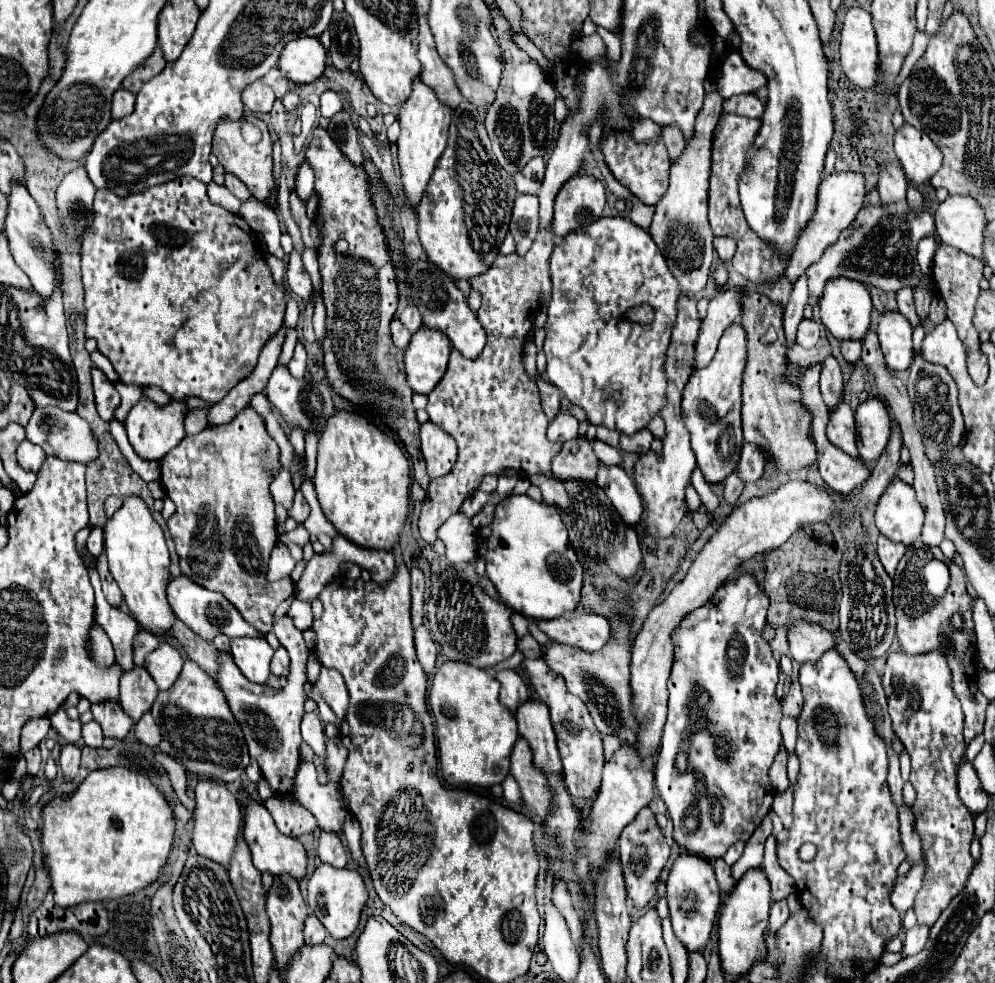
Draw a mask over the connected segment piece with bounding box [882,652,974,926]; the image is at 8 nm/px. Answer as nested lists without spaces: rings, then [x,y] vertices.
[[[904,652],[888,654],[882,682],[888,696],[888,712],[894,732],[912,758],[910,782],[916,790],[912,810],[928,856],[928,872],[924,886],[916,896],[914,912],[920,926],[932,926],[940,912],[950,904],[952,896],[964,888],[974,866],[970,854],[974,814],[968,812],[964,802],[958,798],[956,786],[956,768],[964,760],[966,750],[962,736],[962,708],[952,692],[950,668],[940,652],[928,652],[922,656],[910,656]]]

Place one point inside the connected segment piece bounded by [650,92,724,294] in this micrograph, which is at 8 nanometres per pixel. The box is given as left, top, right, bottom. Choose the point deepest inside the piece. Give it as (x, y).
(680, 228)

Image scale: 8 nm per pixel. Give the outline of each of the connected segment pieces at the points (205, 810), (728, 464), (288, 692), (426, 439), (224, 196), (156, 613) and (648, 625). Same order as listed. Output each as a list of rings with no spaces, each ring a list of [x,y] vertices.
[[[200,780],[196,784],[194,792],[196,792],[194,834],[192,834],[194,848],[200,856],[204,856],[208,860],[214,860],[214,862],[218,862],[220,866],[224,866],[228,870],[228,864],[230,864],[230,860],[236,852],[240,824],[242,824],[238,802],[236,802],[234,794],[224,784],[212,782],[212,780]]]
[[[730,324],[718,344],[718,350],[712,358],[712,362],[702,368],[702,370],[694,370],[684,392],[682,392],[682,420],[690,432],[690,444],[692,450],[696,454],[698,466],[704,474],[704,478],[708,482],[724,482],[724,478],[734,472],[738,458],[740,458],[740,448],[742,448],[742,418],[740,418],[740,388],[742,388],[742,374],[746,368],[746,336],[744,336],[744,328],[740,324]]]
[[[294,600],[290,604],[288,616],[280,618],[274,624],[274,634],[278,636],[280,644],[290,654],[286,688],[276,690],[276,688],[270,688],[268,684],[248,682],[244,678],[244,674],[238,670],[238,666],[234,664],[230,652],[216,652],[218,654],[216,682],[218,682],[220,690],[224,692],[224,696],[228,700],[230,712],[234,714],[236,722],[242,726],[250,758],[254,758],[258,762],[264,778],[276,790],[278,796],[288,796],[290,794],[292,780],[294,780],[294,774],[296,774],[296,768],[298,768],[298,762],[300,762],[300,744],[302,744],[300,722],[302,722],[302,716],[304,716],[304,702],[306,702],[304,683],[306,681],[306,660],[308,660],[308,654],[306,654],[308,648],[304,644],[304,638],[302,638],[300,630],[306,630],[306,628],[312,626],[312,608],[306,602]]]
[[[424,422],[420,426],[420,440],[422,440],[422,454],[426,460],[428,476],[440,478],[446,476],[454,462],[456,462],[456,442],[450,434],[446,434],[440,426],[432,422]]]
[[[214,182],[208,184],[208,196],[210,196],[210,202],[212,204],[218,204],[222,206],[224,210],[232,212],[232,214],[238,214],[240,210],[240,202],[236,200],[236,196],[232,196],[224,186],[218,186]]]
[[[124,496],[120,510],[114,512],[104,526],[104,548],[110,574],[120,586],[132,616],[144,630],[150,630],[158,636],[168,634],[168,628],[174,624],[174,612],[166,600],[166,584],[170,582],[170,554],[162,528],[156,524],[150,508],[140,496]]]
[[[802,480],[786,482],[776,492],[772,492],[772,496],[752,498],[736,506],[732,514],[724,520],[720,530],[708,540],[704,550],[698,554],[698,558],[690,566],[684,580],[676,584],[674,590],[668,594],[668,598],[648,614],[640,634],[634,640],[632,662],[630,662],[632,714],[638,722],[634,746],[638,748],[638,756],[642,758],[650,756],[654,760],[658,756],[662,730],[666,724],[668,678],[670,678],[670,668],[672,668],[672,658],[674,658],[674,652],[672,652],[674,644],[670,640],[672,630],[680,624],[680,620],[688,612],[706,604],[716,592],[716,588],[722,582],[726,582],[744,560],[782,546],[796,530],[808,524],[820,524],[820,522],[826,524],[832,518],[834,510],[836,510],[836,502],[828,494],[826,488],[810,484],[810,482],[802,482]]]

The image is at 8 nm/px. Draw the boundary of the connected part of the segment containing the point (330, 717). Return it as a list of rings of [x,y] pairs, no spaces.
[[[312,696],[314,700],[316,700],[316,704],[318,704],[318,712],[320,712],[320,718],[328,724],[328,722],[332,722],[336,728],[340,728],[340,724],[342,724],[342,720],[330,710],[330,706],[328,704],[324,704],[324,700],[320,698],[320,696]]]

